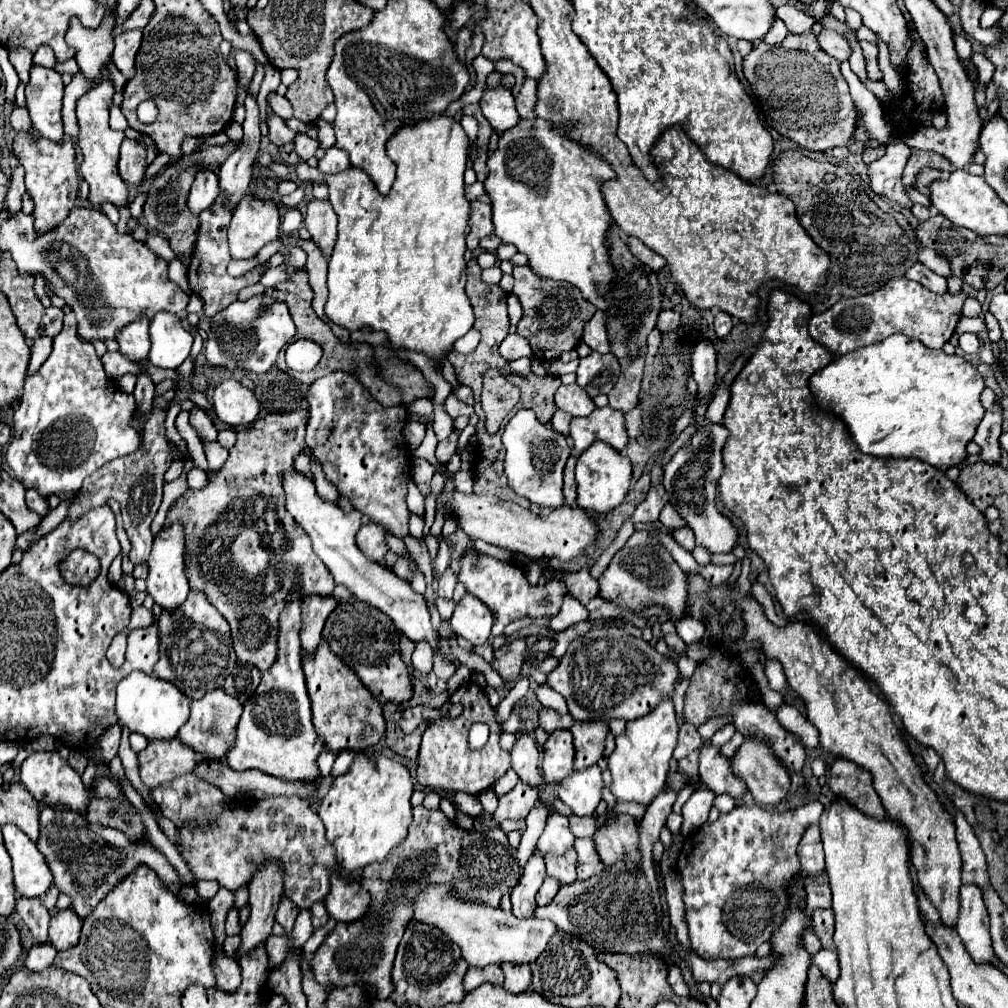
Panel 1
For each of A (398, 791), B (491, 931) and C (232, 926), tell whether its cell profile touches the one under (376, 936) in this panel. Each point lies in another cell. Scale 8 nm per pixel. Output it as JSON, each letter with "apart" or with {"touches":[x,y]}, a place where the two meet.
{"A":{"touches":[394,846]},"B":{"touches":[453,896]},"C":"apart"}

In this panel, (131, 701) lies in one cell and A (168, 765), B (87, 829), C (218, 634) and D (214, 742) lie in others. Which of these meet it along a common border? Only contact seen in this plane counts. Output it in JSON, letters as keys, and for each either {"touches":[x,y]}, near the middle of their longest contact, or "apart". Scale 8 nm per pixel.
{"A":{"touches":[163,738]},"B":"apart","C":{"touches":[173,684]},"D":{"touches":[186,720]}}

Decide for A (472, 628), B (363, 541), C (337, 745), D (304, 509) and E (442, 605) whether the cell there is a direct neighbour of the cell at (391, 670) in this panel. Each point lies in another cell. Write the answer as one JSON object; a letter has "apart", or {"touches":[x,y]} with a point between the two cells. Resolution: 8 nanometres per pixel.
{"A":"apart","B":"apart","C":{"touches":[353,672]},"D":{"touches":[380,611]},"E":"apart"}

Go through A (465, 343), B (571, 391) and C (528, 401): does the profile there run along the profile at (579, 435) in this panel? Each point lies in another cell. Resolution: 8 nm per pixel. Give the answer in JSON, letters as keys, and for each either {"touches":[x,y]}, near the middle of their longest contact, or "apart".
{"A":"apart","B":{"touches":[585,415]},"C":"apart"}

